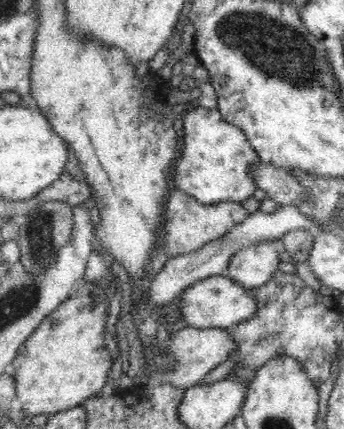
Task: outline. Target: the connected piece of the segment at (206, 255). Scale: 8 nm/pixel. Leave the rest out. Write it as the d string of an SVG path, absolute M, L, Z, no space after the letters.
M282 204L275 211L267 212L259 209L257 212L249 214L239 225L231 227L223 237L209 241L201 249L189 254L179 256L171 256L163 265L163 268L155 277L152 278L149 285L149 302L153 302L155 306L163 306L177 298L187 287L191 287L196 281L211 278L212 276L224 276L227 273L227 265L231 261L231 257L237 251L270 240L279 240L287 233L296 230L314 230L317 221L311 216L299 211L296 205Z

